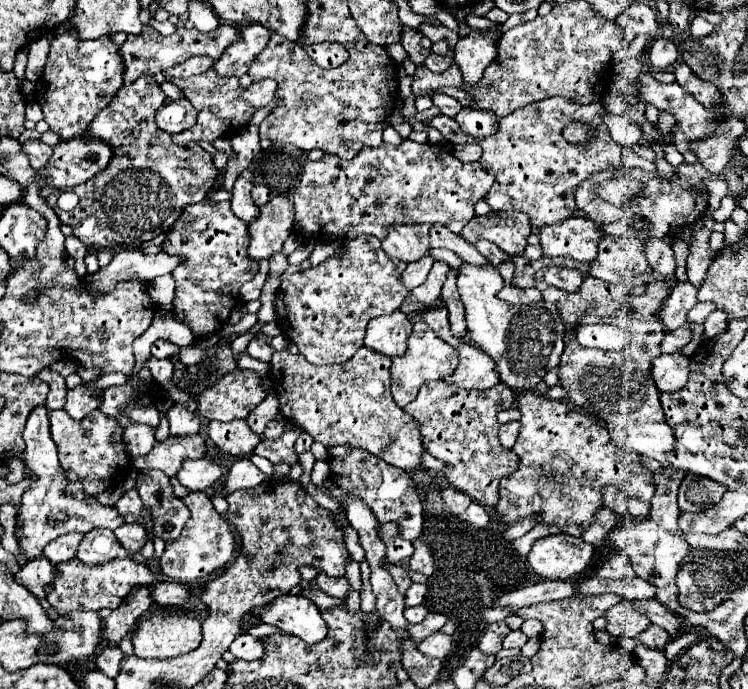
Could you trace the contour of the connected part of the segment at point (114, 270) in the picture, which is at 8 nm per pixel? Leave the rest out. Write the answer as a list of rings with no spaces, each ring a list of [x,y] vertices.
[[[138,248],[120,250],[106,268],[100,268],[96,274],[88,274],[84,280],[90,292],[110,292],[122,280],[138,278],[150,282],[156,276],[170,274],[178,264],[182,264],[182,260],[182,256],[172,256],[166,252],[150,256]]]

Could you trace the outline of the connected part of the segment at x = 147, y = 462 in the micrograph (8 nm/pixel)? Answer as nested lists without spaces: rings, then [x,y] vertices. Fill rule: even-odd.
[[[198,432],[198,436],[168,436],[164,442],[158,442],[146,456],[134,458],[134,466],[138,470],[156,468],[166,476],[176,476],[182,462],[186,458],[204,458],[206,438]]]

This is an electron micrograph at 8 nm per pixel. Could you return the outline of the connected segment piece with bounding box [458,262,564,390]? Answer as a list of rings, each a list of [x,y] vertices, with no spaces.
[[[460,264],[458,290],[466,306],[466,324],[470,340],[488,356],[492,356],[502,384],[510,386],[512,390],[526,390],[542,382],[546,372],[560,364],[560,356],[564,350],[564,324],[554,304],[540,300],[538,304],[530,306],[514,306],[496,296],[496,292],[500,292],[502,288],[504,280],[502,276],[498,276],[492,264]]]

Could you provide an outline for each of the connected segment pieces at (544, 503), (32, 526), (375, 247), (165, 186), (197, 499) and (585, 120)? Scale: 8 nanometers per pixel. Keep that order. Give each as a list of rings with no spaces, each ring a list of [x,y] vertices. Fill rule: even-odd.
[[[530,390],[530,392],[516,392],[516,402],[520,404],[520,434],[518,440],[514,444],[514,452],[520,456],[520,464],[518,470],[512,472],[510,476],[500,480],[500,502],[496,506],[496,512],[500,516],[500,520],[514,524],[520,522],[526,516],[532,514],[542,514],[540,522],[544,524],[556,524],[558,528],[562,528],[564,534],[572,534],[572,536],[582,536],[582,532],[586,530],[586,526],[590,526],[590,522],[594,522],[594,514],[598,512],[600,504],[602,504],[602,494],[600,488],[604,488],[606,484],[616,484],[620,486],[628,498],[638,498],[642,502],[650,502],[656,490],[654,484],[654,476],[648,468],[642,466],[640,456],[638,454],[626,454],[622,450],[618,450],[608,436],[608,430],[604,426],[600,426],[594,418],[580,414],[570,402],[562,402],[562,400],[548,400],[546,396]]]
[[[46,406],[34,408],[34,412],[28,416],[22,438],[26,442],[26,450],[22,456],[24,458],[24,476],[30,480],[30,486],[26,488],[26,492],[22,494],[22,500],[20,500],[20,508],[18,508],[20,530],[16,534],[16,540],[18,540],[18,546],[24,552],[26,560],[38,558],[42,554],[44,546],[58,536],[64,536],[70,532],[86,534],[92,528],[116,530],[118,524],[124,522],[116,508],[102,506],[100,502],[78,502],[72,498],[72,494],[64,494],[64,486],[68,484],[68,480],[66,480],[64,468],[58,462],[56,444],[50,438]]]
[[[358,236],[354,240],[346,240],[344,248],[346,252],[342,256],[332,256],[308,270],[300,270],[300,266],[288,266],[282,274],[282,284],[276,294],[276,322],[280,330],[314,366],[342,364],[350,360],[364,344],[362,340],[368,322],[382,314],[392,314],[408,296],[408,288],[402,286],[402,272],[406,264],[402,264],[400,260],[390,260],[380,248],[378,238]]]
[[[144,74],[134,84],[122,86],[108,108],[98,112],[88,130],[88,136],[108,140],[112,146],[114,158],[108,168],[88,182],[70,188],[70,192],[80,198],[78,206],[70,212],[60,210],[56,204],[62,190],[56,190],[46,198],[60,222],[68,224],[74,230],[74,236],[84,244],[114,248],[148,242],[158,234],[168,232],[182,210],[188,204],[202,202],[214,186],[218,170],[212,164],[212,156],[196,142],[186,146],[172,144],[170,134],[156,126],[154,114],[164,100],[166,96],[154,76]]]
[[[188,492],[180,500],[190,508],[190,518],[184,524],[184,530],[178,536],[178,540],[166,542],[168,554],[162,554],[160,568],[162,568],[162,574],[174,582],[194,582],[202,576],[210,576],[212,572],[224,568],[232,560],[236,544],[234,544],[232,528],[214,510],[208,492]]]
[[[546,98],[542,102],[534,102],[528,104],[516,112],[512,112],[510,116],[500,120],[498,132],[486,138],[476,140],[482,146],[482,156],[480,156],[480,166],[494,174],[494,186],[490,188],[490,192],[486,194],[486,204],[494,210],[518,210],[518,212],[526,212],[526,216],[530,216],[530,224],[540,228],[542,224],[556,224],[560,220],[566,220],[568,216],[572,216],[572,212],[576,210],[576,202],[574,202],[574,190],[576,186],[586,180],[590,174],[598,172],[598,170],[616,170],[618,166],[622,166],[622,148],[618,142],[612,140],[612,136],[608,134],[608,128],[602,122],[602,104],[578,104],[566,98]],[[570,122],[582,122],[586,126],[592,126],[596,132],[590,136],[588,142],[582,144],[572,144],[562,136],[562,130],[566,124]]]

